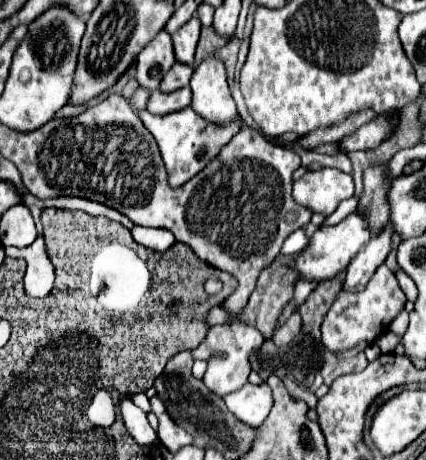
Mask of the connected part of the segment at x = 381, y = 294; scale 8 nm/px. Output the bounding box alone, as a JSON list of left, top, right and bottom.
[322,265,406,353]

